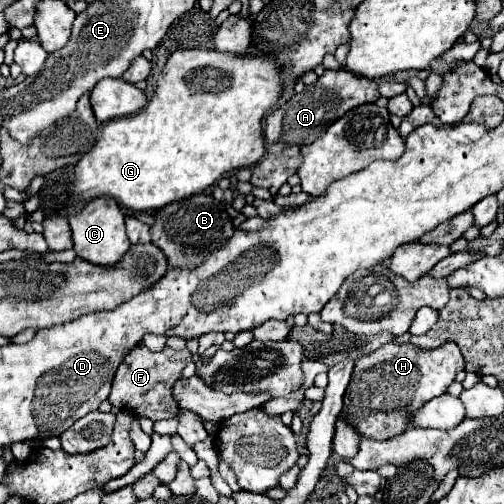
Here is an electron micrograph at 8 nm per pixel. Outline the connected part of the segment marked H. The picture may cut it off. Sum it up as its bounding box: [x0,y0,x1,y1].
[341,343,463,441]

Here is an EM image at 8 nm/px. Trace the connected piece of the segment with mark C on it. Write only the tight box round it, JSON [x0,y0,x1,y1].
[69,199,131,267]

